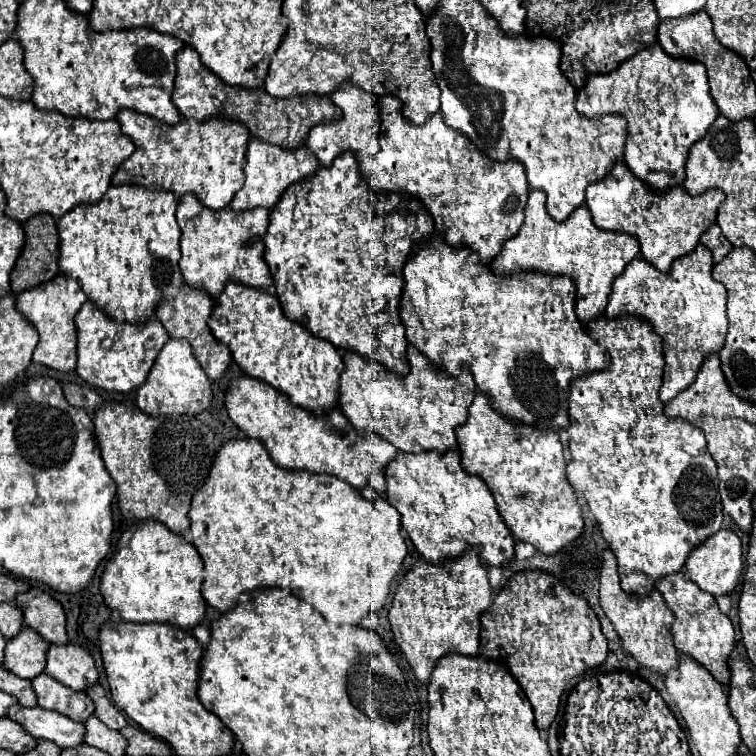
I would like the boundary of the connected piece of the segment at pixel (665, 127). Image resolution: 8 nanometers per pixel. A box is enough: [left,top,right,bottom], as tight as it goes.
[576,43,720,191]

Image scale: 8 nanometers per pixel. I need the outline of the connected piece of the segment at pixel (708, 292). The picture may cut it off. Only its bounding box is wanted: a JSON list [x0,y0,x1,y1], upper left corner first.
[604,245,728,403]

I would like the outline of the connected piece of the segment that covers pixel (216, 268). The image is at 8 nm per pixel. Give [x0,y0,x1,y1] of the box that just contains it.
[176,195,274,301]

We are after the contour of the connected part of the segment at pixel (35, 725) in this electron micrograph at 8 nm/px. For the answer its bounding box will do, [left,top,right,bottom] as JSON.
[8,705,84,747]

